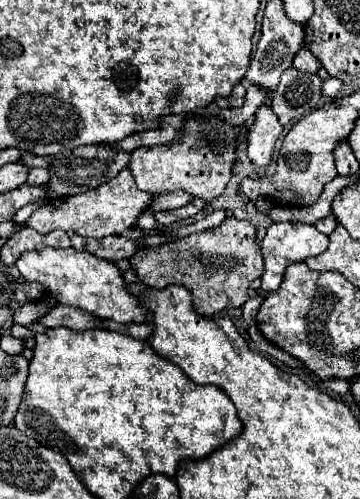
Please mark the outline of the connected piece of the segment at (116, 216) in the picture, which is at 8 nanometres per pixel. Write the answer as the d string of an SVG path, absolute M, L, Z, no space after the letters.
M128 168L120 170L120 174L98 188L92 188L88 192L76 194L76 196L60 196L46 200L38 210L32 212L32 216L26 220L26 226L34 228L40 234L48 234L54 230L74 230L80 236L88 238L104 238L110 234L122 234L130 228L136 228L138 218L152 206L154 194L142 192L134 184L134 176Z

